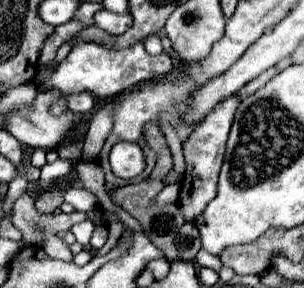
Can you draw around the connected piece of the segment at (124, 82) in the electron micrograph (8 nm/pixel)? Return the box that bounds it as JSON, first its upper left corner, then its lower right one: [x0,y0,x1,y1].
[40,42,172,114]

